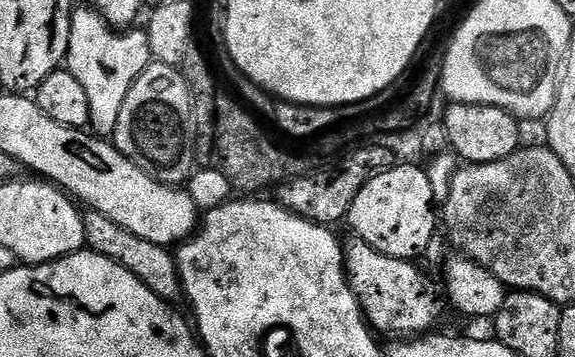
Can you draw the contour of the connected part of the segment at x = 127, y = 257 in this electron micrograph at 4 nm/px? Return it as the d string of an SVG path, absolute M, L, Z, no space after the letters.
M89 211L84 214L84 218L85 244L92 252L127 267L131 275L135 275L147 287L151 287L151 291L155 291L155 295L159 295L164 301L173 303L176 302L176 297L182 296L181 279L177 276L177 263L174 254L166 246L147 243L147 239L139 239L139 235L131 235L131 231L119 227L119 223L111 223L111 219L107 219L102 213Z

